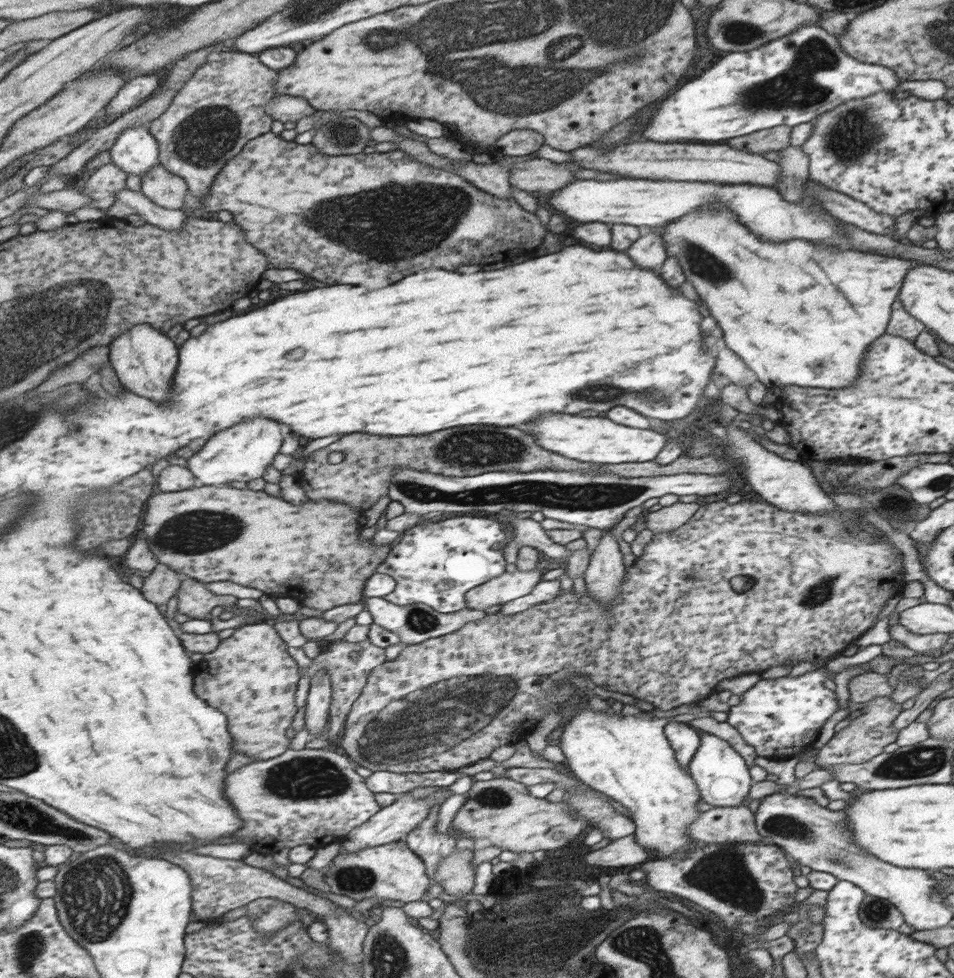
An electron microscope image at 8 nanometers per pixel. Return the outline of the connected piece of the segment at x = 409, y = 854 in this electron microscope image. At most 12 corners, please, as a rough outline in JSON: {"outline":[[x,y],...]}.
{"outline":[[404,840],[343,851],[325,871],[332,891],[420,902],[432,886]]}

